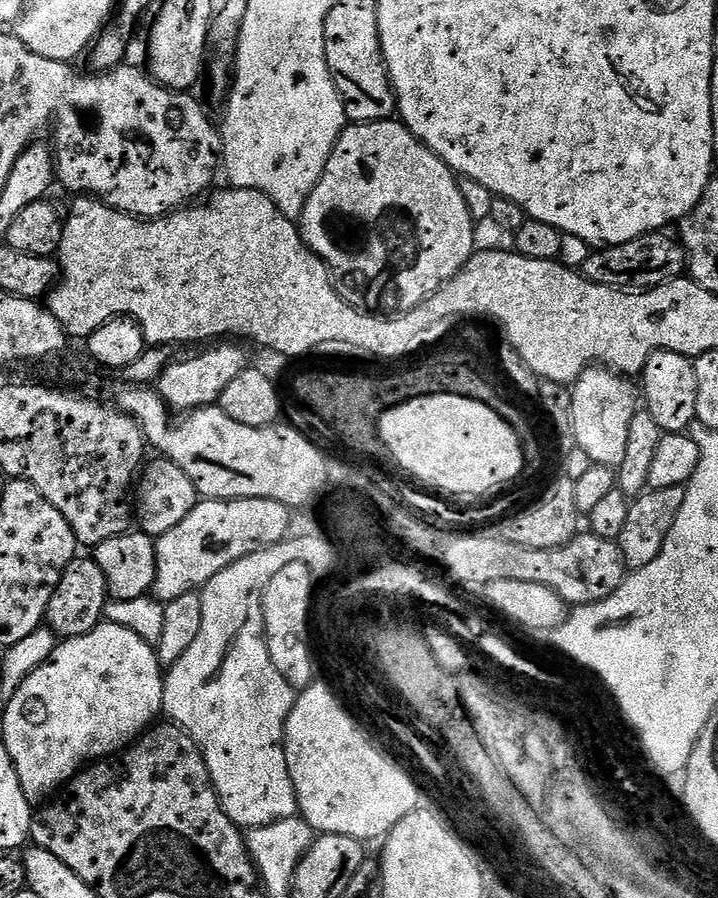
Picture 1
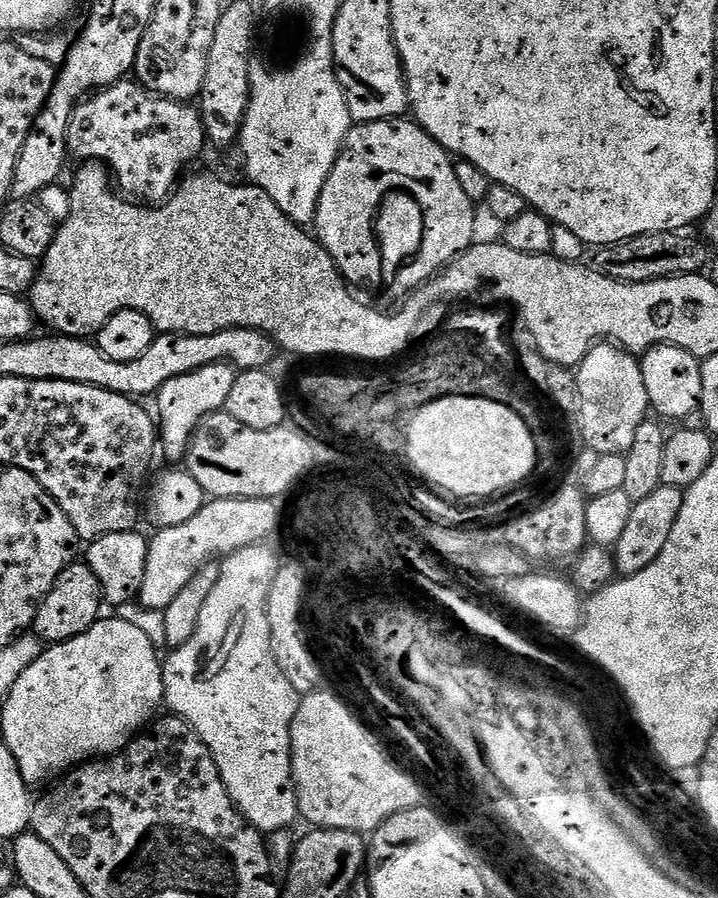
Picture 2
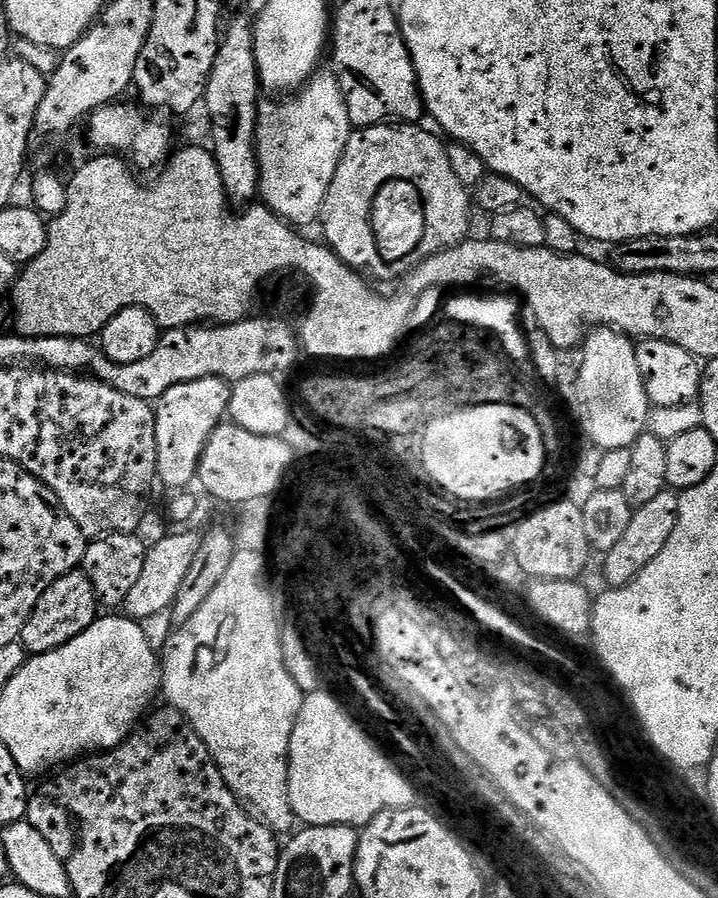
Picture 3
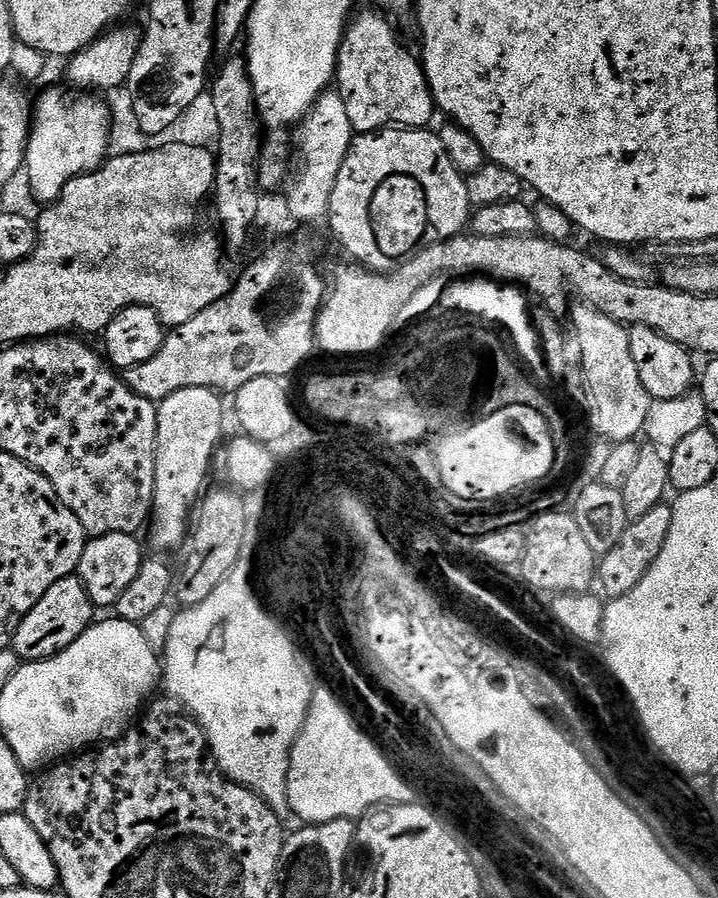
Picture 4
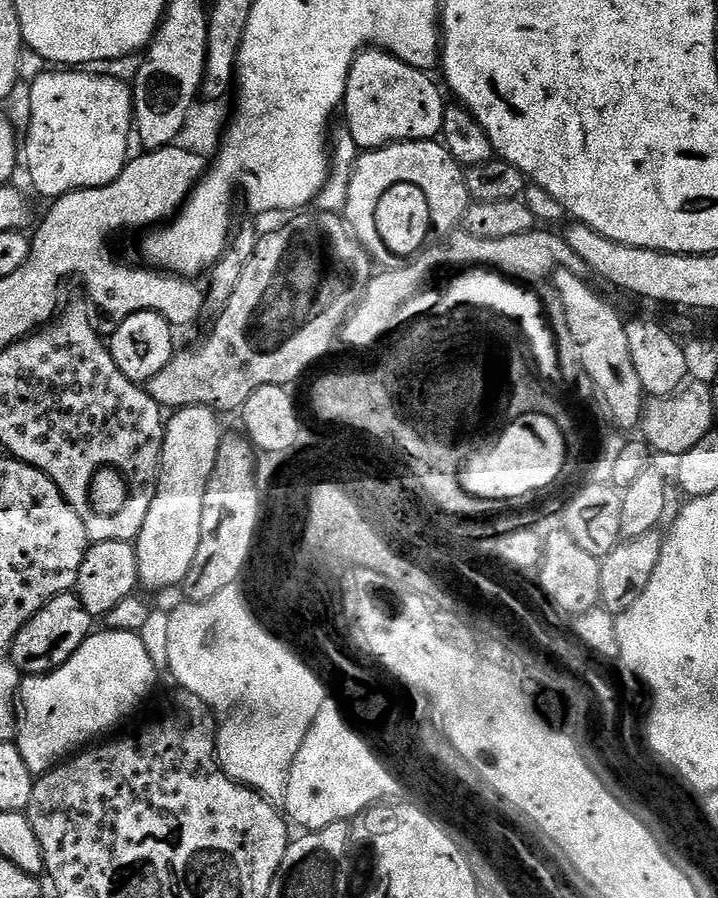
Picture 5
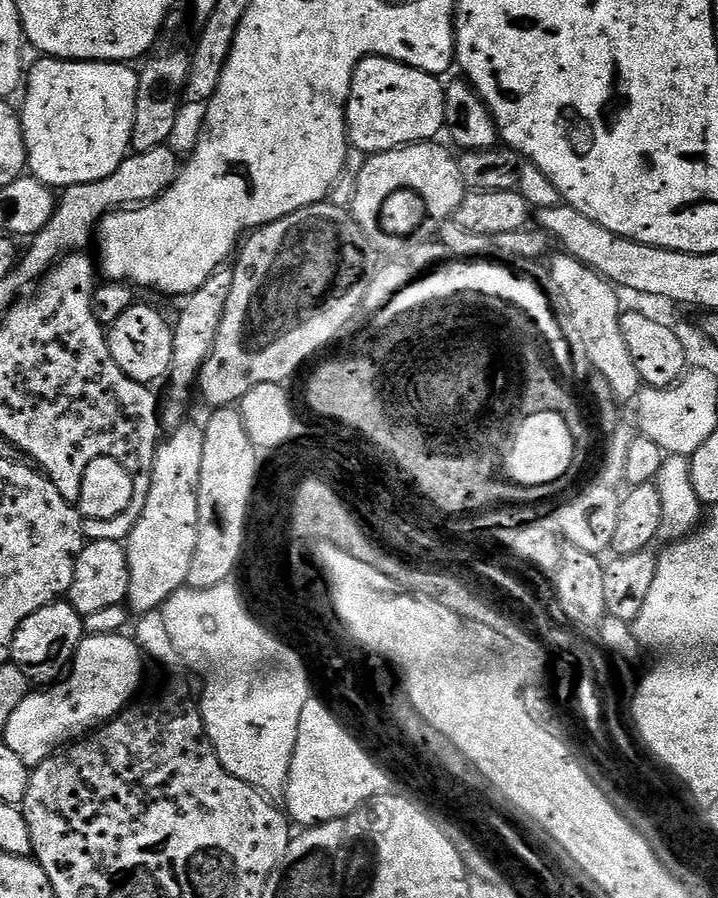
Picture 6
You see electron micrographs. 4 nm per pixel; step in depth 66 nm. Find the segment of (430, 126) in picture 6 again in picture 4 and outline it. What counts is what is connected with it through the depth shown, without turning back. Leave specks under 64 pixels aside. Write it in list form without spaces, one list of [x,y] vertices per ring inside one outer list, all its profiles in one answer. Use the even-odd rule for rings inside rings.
[[[357,11],[353,15],[345,31],[344,41],[340,44],[340,58],[336,65],[335,83],[340,97],[346,102],[346,114],[350,117],[353,133],[378,132],[393,126],[427,129],[431,125],[428,123],[432,120],[432,112],[435,113],[437,107],[436,101],[432,99],[423,63],[400,45],[400,40],[396,37],[391,22],[384,17],[387,15],[383,11],[364,11]]]

